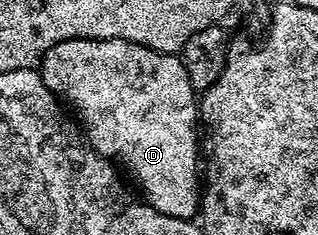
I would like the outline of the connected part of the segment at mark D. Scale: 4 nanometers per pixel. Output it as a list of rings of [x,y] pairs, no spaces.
[[[67,39],[47,51],[38,70],[56,98],[74,112],[91,147],[136,178],[144,190],[143,202],[158,209],[158,213],[166,213],[166,217],[192,219],[199,212],[202,171],[196,166],[201,166],[202,159],[198,154],[198,93],[186,77],[179,54],[163,55],[124,39]]]

